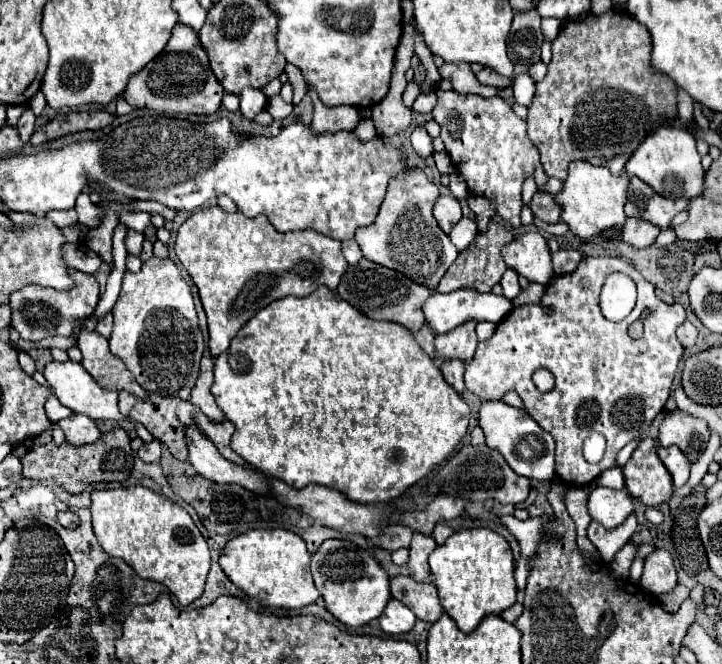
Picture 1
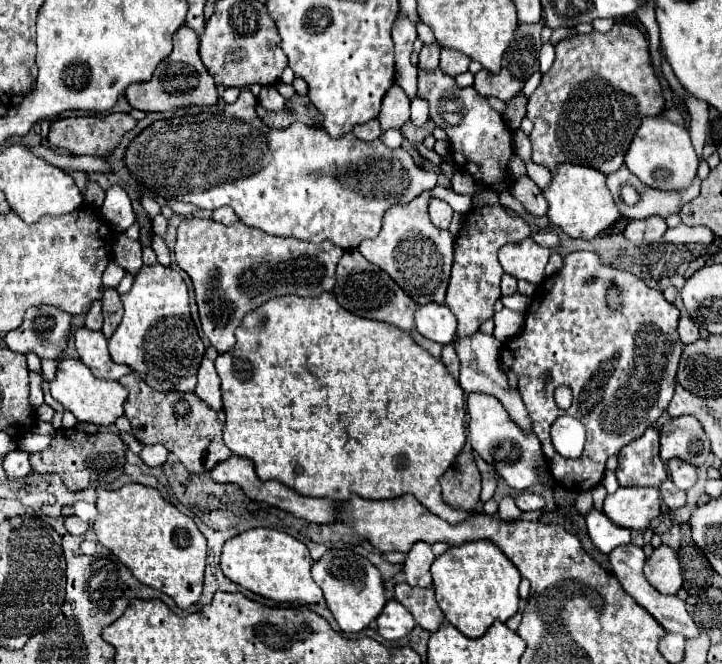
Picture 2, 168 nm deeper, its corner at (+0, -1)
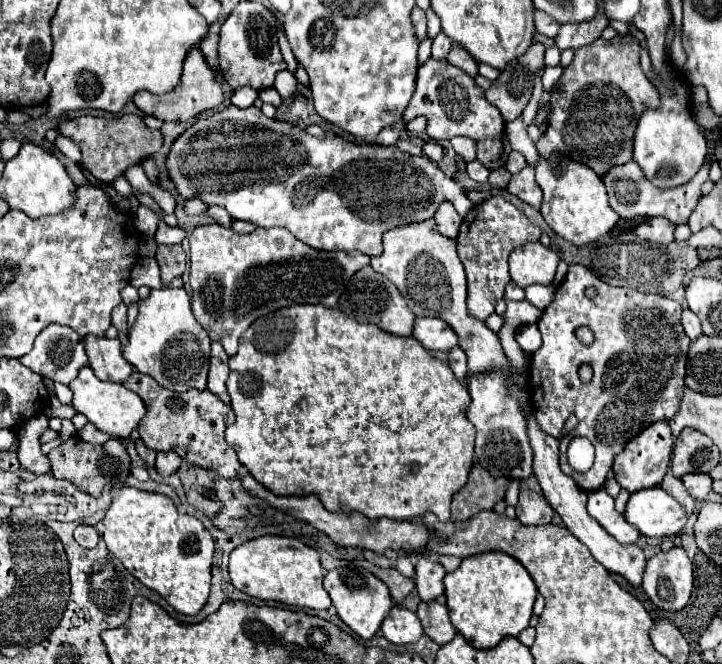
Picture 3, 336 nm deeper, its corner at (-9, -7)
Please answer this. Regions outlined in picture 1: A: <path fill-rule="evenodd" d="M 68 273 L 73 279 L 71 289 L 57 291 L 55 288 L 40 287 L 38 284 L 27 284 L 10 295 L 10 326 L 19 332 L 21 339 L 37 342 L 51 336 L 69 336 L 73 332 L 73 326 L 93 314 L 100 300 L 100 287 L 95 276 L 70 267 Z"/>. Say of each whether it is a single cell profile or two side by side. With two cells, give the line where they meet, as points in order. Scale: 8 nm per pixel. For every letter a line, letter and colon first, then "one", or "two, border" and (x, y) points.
A: one

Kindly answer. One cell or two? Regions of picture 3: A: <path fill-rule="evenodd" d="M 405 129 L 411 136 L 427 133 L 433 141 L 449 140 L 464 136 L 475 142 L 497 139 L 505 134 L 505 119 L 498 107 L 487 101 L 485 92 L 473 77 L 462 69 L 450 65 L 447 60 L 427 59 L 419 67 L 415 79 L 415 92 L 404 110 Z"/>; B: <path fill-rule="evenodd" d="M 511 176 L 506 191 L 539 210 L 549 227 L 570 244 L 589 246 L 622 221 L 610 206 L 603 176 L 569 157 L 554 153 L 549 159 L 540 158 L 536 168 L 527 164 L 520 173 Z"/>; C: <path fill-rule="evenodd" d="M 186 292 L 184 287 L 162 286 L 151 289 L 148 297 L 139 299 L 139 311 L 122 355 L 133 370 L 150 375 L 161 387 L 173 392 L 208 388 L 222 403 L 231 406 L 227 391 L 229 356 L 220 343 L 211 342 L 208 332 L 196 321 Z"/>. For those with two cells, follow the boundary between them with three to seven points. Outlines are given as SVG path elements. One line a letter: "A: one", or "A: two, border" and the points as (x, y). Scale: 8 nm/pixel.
A: two, border (406, 123), (410, 119), (422, 115), (426, 120), (426, 132)
B: two, border (535, 168), (534, 180), (542, 191), (539, 210)
C: two, border (211, 342), (207, 363), (207, 387)

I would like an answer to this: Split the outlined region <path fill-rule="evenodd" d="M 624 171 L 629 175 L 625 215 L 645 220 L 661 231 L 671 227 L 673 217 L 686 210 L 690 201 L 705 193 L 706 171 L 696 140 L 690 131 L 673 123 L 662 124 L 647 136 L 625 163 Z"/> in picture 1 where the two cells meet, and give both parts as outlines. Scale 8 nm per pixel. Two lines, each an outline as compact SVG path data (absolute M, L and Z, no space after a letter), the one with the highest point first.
M673 123L662 124L647 136L625 163L624 171L640 178L657 194L670 200L684 199L690 202L705 193L706 171L702 166L702 156L697 151L696 140L690 131Z
M629 175L627 203L624 212L627 217L640 218L659 229L667 230L671 227L673 217L682 210L686 210L689 201L670 200L657 194L640 178Z

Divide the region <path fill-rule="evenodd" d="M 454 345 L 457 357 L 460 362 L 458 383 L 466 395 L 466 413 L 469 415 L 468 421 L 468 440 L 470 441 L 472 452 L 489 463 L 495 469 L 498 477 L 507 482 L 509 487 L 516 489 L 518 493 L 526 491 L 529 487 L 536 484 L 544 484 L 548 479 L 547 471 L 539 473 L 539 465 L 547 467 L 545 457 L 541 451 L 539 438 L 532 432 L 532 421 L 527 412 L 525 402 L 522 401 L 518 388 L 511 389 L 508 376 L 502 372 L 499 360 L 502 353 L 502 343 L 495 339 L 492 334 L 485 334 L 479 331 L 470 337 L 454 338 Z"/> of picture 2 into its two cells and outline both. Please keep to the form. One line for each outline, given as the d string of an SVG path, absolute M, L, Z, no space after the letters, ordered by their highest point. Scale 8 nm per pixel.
M479 331L470 337L454 338L454 345L457 357L460 362L458 374L458 383L463 389L464 394L469 393L485 393L493 395L505 406L507 414L512 417L516 425L520 426L524 433L532 432L532 421L530 420L529 412L527 412L525 402L522 401L518 388L511 389L509 386L508 376L502 372L501 362L499 360L502 353L502 343L495 339L492 334L485 334Z
M469 393L466 395L466 413L469 415L468 440L472 452L489 463L495 469L498 477L507 482L509 487L518 493L526 491L536 484L544 484L548 479L547 471L539 473L539 465L547 467L545 457L541 451L539 438L533 432L527 434L516 425L512 417L507 414L505 406L493 395L485 393Z

